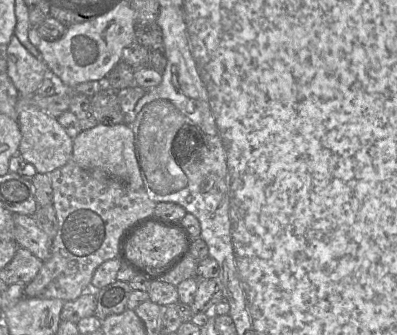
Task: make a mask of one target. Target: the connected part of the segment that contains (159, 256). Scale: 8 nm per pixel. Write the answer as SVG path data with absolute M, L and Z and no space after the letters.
M150 223L131 235L126 243L124 256L136 266L164 268L183 249L184 238L180 231Z

